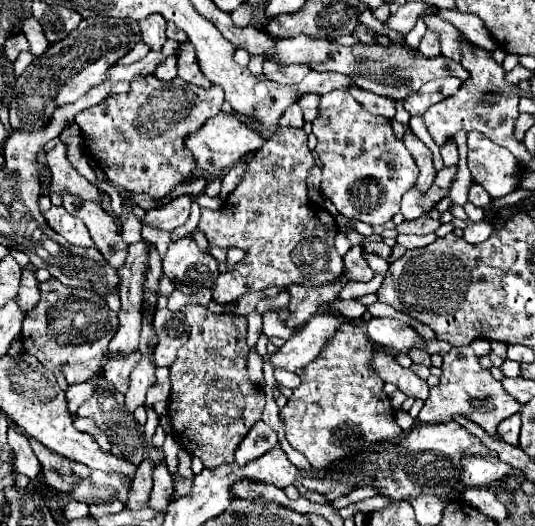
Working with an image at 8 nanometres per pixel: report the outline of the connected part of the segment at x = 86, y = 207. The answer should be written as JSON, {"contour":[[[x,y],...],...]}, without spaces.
{"contour":[[[64,195],[64,209],[84,221],[84,225],[90,231],[90,237],[96,245],[96,249],[104,255],[104,259],[114,267],[120,269],[124,265],[128,255],[128,245],[120,237],[118,223],[112,215],[108,215],[98,203],[84,201],[76,195]]]}

